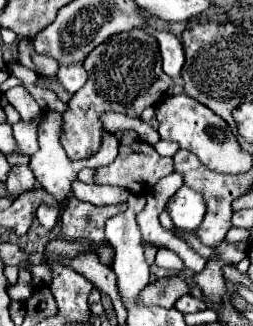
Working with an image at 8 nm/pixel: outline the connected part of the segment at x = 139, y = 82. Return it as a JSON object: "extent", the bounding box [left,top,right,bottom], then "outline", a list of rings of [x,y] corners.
{"extent":[61,27,183,159],"outline":[[[135,27],[109,37],[89,53],[83,67],[87,71],[87,83],[71,97],[67,109],[61,113],[61,145],[71,159],[85,159],[99,151],[105,133],[101,123],[103,113],[115,111],[129,117],[139,117],[145,107],[157,105],[161,97],[167,99],[175,93],[183,93],[183,87],[163,73],[157,39],[149,35],[145,27]]]}

